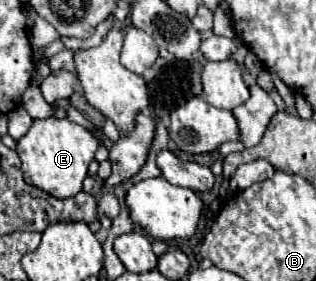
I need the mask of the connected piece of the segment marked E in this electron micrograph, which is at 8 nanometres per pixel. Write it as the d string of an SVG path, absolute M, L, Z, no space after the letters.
M36 119L30 131L16 141L16 153L22 163L24 181L56 199L68 199L82 191L82 181L88 173L90 161L98 149L98 139L78 123L68 119Z

